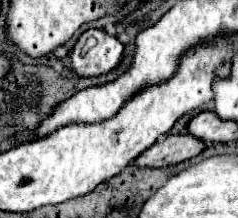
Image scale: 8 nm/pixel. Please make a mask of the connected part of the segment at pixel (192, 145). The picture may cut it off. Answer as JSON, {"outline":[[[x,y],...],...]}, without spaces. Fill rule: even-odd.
{"outline":[[[178,134],[178,136],[166,136],[154,144],[154,148],[148,148],[142,156],[138,156],[136,166],[140,168],[162,168],[180,164],[182,160],[190,160],[198,156],[206,148],[204,140],[192,136],[192,134]]]}

